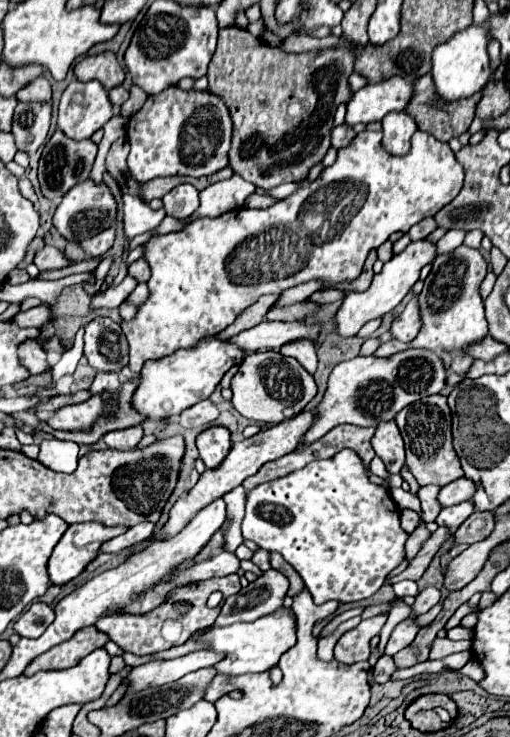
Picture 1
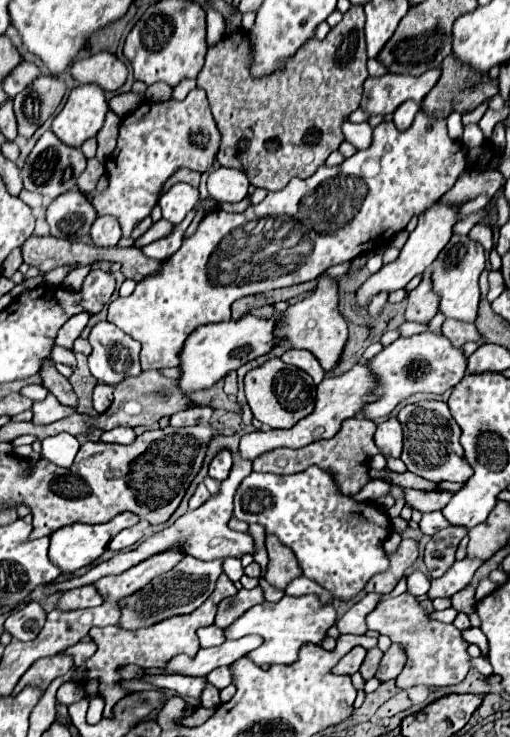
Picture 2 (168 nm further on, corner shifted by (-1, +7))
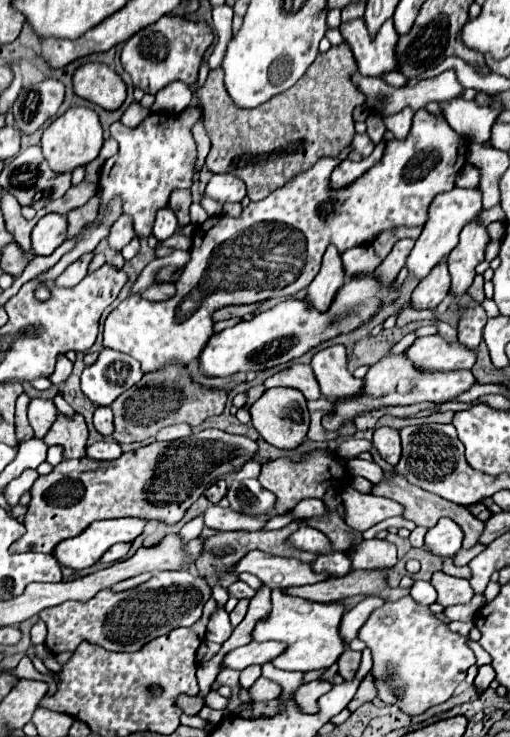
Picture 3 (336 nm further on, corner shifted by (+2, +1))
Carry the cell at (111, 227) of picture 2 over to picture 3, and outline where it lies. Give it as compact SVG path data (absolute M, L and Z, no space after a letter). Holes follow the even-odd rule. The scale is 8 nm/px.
M125 214L119 216L119 220L109 228L107 234L107 242L113 250L121 250L127 242L131 242L131 238L135 238L133 226L131 226L131 218L127 218Z

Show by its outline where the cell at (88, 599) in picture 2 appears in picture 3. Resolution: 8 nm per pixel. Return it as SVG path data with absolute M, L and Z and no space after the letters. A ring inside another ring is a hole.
M167 570L155 574L149 582L133 590L119 594L101 590L87 602L63 602L43 610L39 616L49 628L45 644L53 654L75 650L83 640L105 646L113 652L135 652L143 644L167 634L173 628L195 624L209 598L211 586L203 576L189 570Z

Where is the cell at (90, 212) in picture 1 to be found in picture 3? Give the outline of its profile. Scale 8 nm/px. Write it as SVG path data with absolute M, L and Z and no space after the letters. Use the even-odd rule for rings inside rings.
M57 212L43 216L31 234L33 250L37 256L51 254L65 238L67 238L67 218Z

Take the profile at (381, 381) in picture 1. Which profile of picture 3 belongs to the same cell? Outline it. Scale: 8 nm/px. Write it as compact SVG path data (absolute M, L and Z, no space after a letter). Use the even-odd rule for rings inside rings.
M427 336L417 338L403 356L413 362L421 372L451 372L451 370L471 370L475 364L475 352L463 344L449 344L443 338Z

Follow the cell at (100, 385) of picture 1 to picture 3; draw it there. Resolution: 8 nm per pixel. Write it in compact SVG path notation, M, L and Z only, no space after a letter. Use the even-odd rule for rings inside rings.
M97 406L93 422L95 422L97 432L101 432L105 436L113 434L113 412L111 412L109 406Z

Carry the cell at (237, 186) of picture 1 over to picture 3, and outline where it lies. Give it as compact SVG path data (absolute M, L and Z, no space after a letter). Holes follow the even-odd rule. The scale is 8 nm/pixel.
M215 174L205 188L205 196L221 204L241 202L245 198L245 182L233 174Z

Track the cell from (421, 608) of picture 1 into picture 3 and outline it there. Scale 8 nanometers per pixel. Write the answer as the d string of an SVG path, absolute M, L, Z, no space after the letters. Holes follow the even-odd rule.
M435 572L431 578L431 584L437 590L437 602L441 606L467 604L473 598L473 590L469 586L469 580L465 578L455 578L445 572Z

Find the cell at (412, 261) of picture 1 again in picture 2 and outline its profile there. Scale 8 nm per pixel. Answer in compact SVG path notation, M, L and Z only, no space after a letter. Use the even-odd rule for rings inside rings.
M434 202L426 212L422 212L422 216L418 218L418 226L416 230L410 234L408 242L404 244L402 252L400 252L400 258L392 264L386 264L382 266L376 274L372 274L366 284L358 290L358 304L364 306L372 300L374 294L378 294L380 290L398 290L398 288L404 288L414 276L422 274L436 258L438 254L442 252L442 248L448 244L448 240L452 238L452 228L454 224L458 222L458 212L460 212L460 204L442 204L442 202Z

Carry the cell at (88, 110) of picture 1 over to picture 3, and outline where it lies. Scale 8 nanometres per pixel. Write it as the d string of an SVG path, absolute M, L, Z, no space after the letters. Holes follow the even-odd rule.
M73 106L57 120L53 120L51 126L45 128L41 142L43 142L43 154L51 162L51 170L73 172L77 166L93 162L103 146L103 130L99 116L89 106Z

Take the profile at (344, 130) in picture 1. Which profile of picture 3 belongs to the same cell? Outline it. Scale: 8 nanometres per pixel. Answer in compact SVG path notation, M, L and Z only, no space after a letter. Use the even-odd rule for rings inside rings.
M355 134L353 142L351 142L351 148L353 148L355 152L359 152L363 158L367 158L367 156L373 152L375 144L371 142L371 138L369 138L367 134Z

